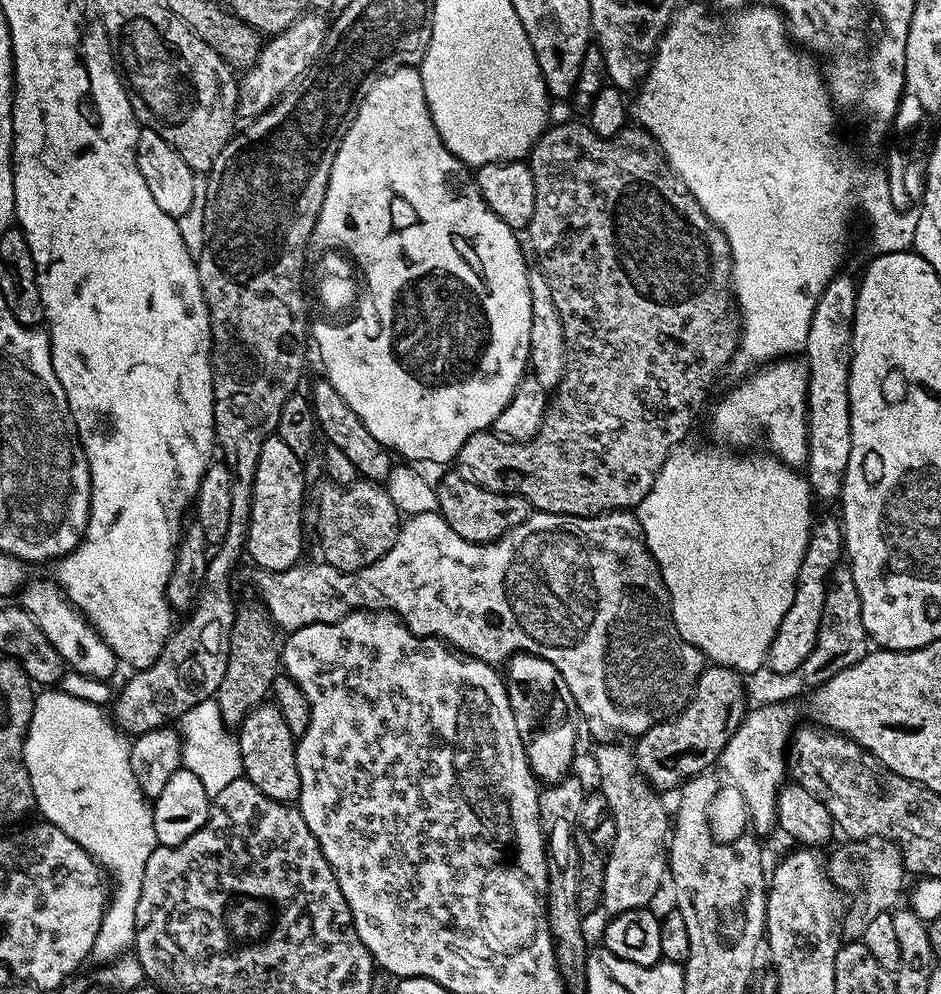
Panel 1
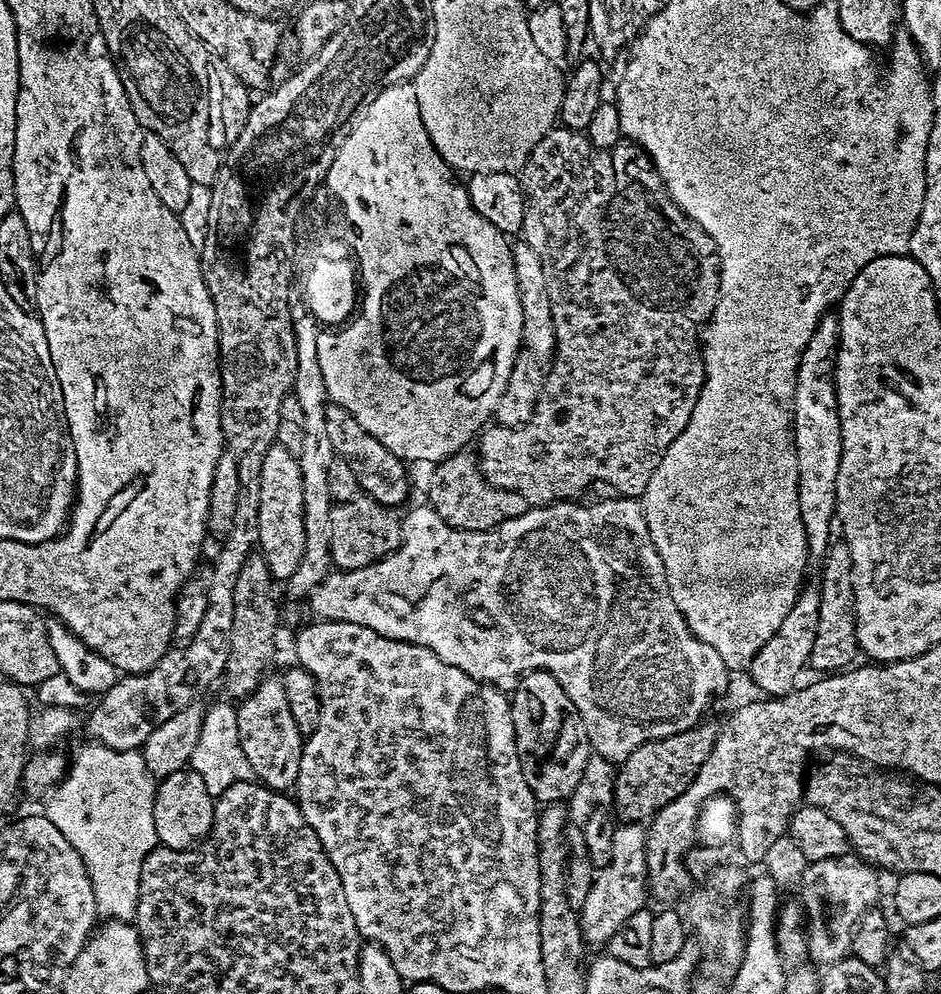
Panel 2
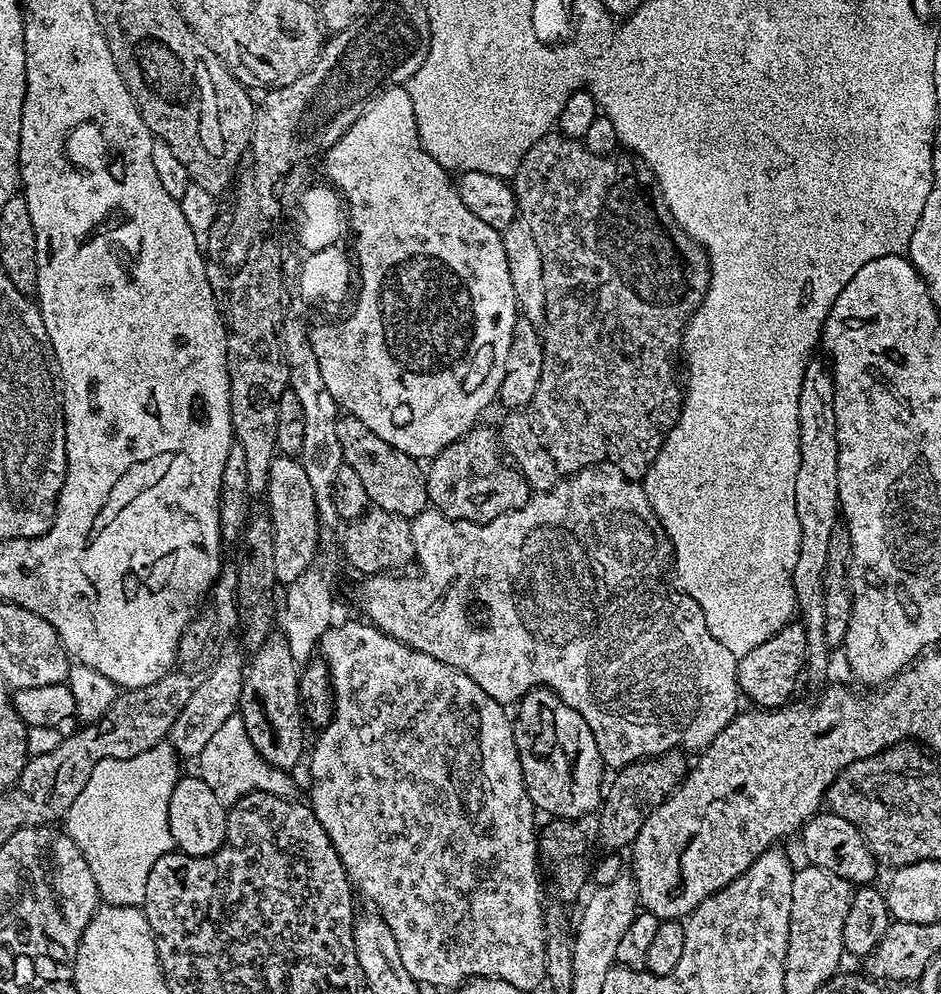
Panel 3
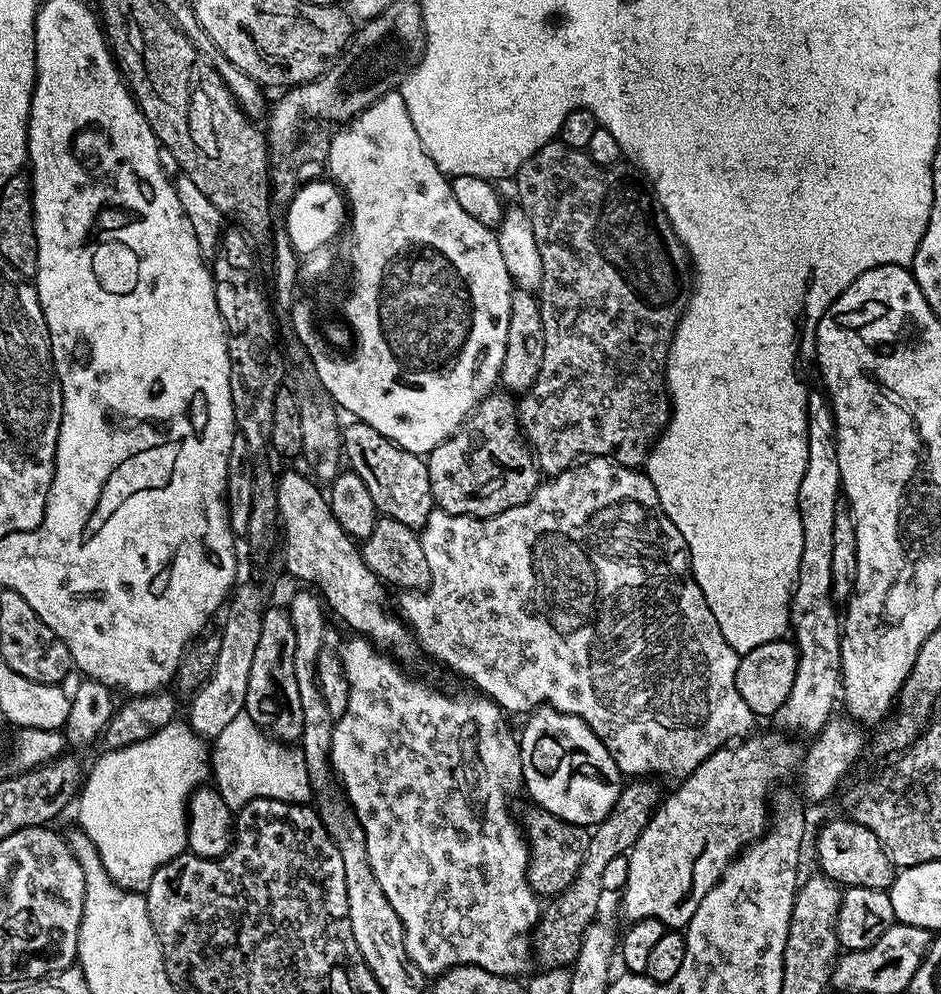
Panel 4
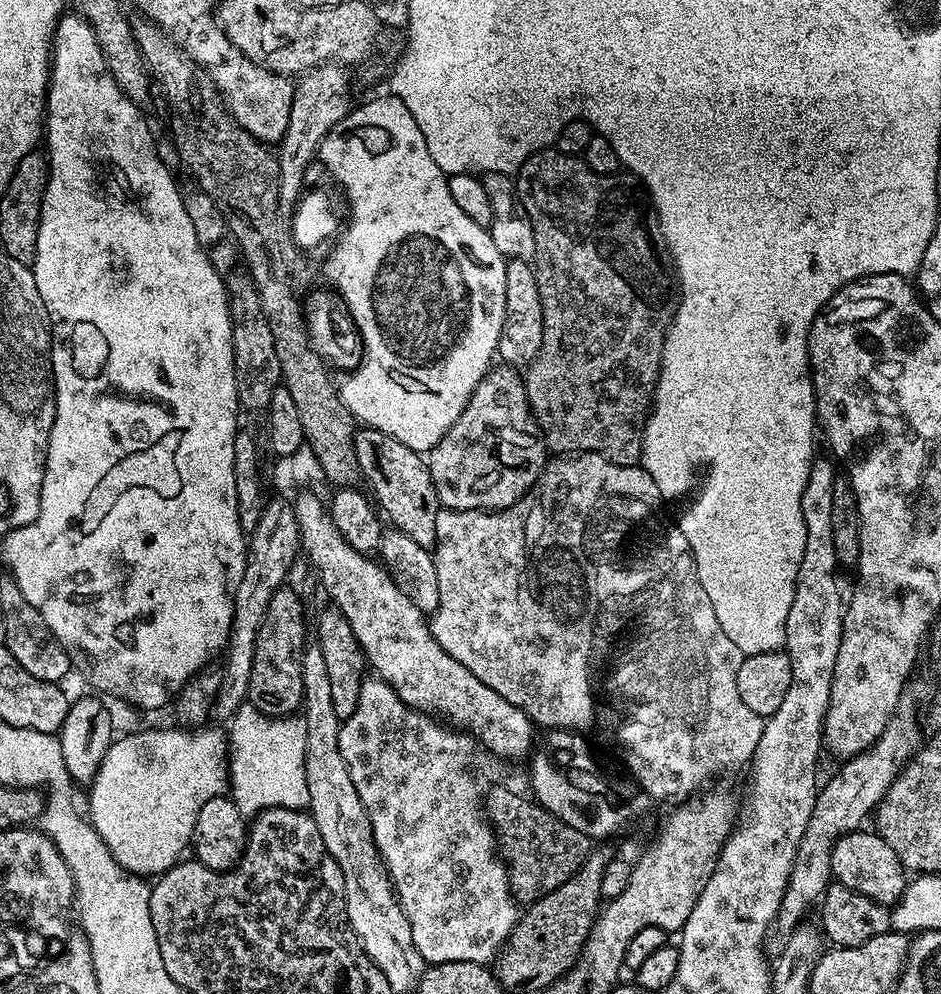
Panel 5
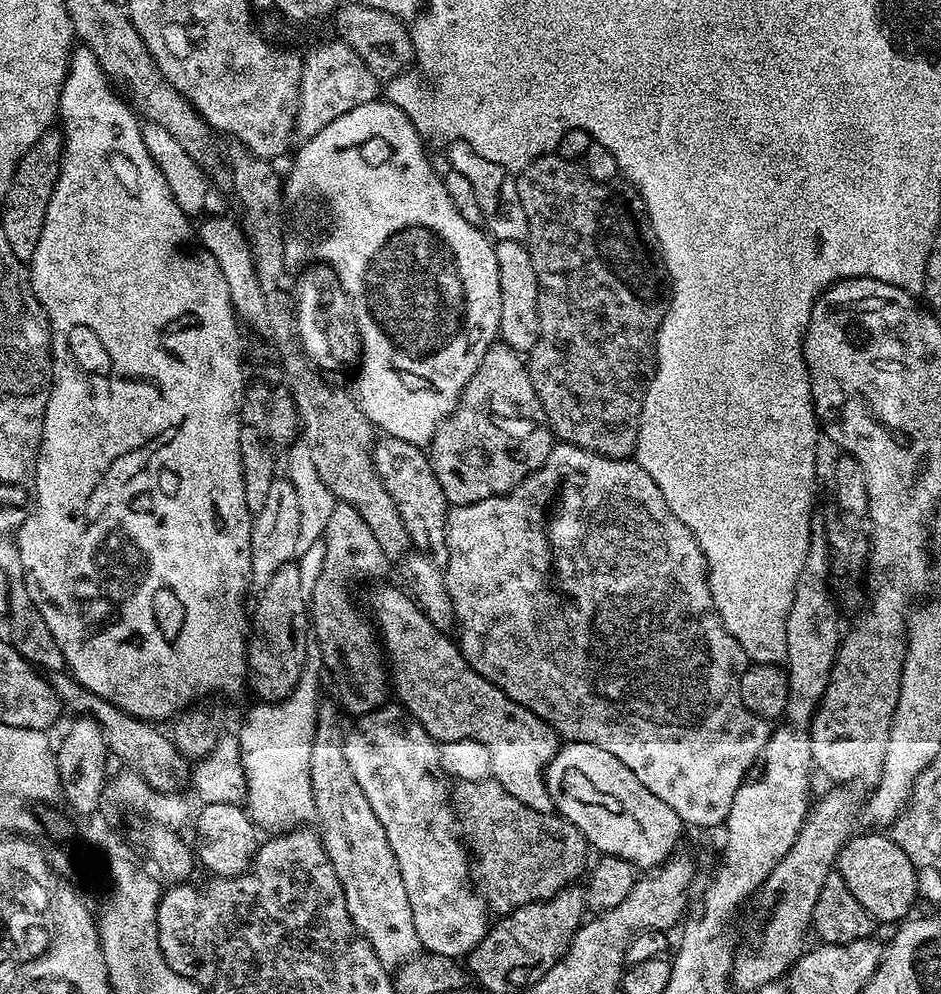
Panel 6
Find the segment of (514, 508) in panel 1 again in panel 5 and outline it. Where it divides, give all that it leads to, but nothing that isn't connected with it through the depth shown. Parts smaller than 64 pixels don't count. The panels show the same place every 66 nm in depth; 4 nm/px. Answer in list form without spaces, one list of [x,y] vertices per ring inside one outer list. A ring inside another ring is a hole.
[[[493,366],[476,386],[462,414],[427,453],[430,478],[441,505],[459,512],[499,510],[516,504],[539,478],[546,463],[546,445],[524,389],[524,376],[511,366]]]

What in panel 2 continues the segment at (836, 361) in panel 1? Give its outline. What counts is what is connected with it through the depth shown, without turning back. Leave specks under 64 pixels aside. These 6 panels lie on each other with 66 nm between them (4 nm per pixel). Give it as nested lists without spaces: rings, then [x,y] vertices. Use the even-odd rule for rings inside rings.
[[[825,314],[820,321],[818,326],[814,330],[814,334],[810,334],[810,342],[806,344],[806,350],[802,350],[802,358],[800,359],[800,364],[796,368],[796,389],[794,390],[794,398],[792,402],[792,442],[796,445],[796,457],[798,458],[798,508],[802,514],[802,524],[806,530],[806,542],[808,543],[808,555],[813,561],[820,562],[823,561],[824,555],[827,554],[829,546],[834,542],[834,535],[832,536],[832,524],[834,528],[834,521],[837,519],[836,515],[836,495],[838,494],[838,466],[842,466],[842,426],[840,425],[840,414],[838,412],[838,394],[836,393],[836,359],[837,359],[837,349],[840,347],[840,321],[835,315]]]

